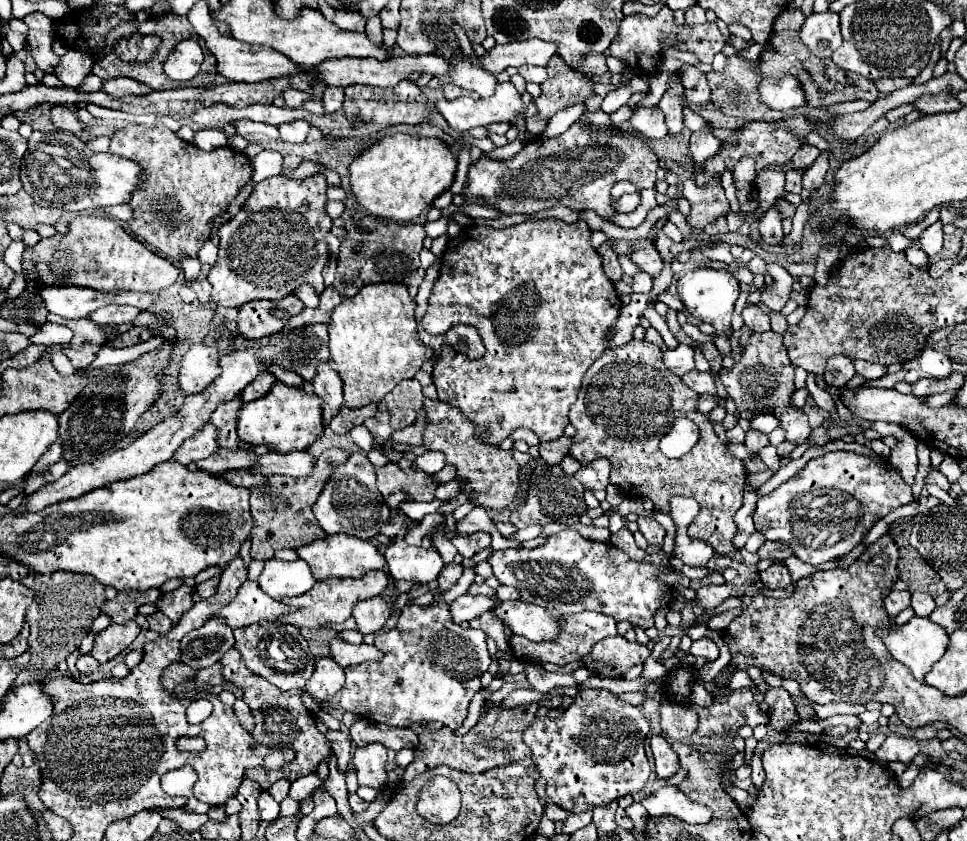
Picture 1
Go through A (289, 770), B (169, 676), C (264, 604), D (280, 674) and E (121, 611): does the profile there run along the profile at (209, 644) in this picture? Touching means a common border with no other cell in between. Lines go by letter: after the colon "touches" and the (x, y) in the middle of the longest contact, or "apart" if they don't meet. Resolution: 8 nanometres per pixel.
A: touches (225, 653)
B: touches (187, 666)
C: touches (224, 621)
D: touches (234, 637)
E: apart

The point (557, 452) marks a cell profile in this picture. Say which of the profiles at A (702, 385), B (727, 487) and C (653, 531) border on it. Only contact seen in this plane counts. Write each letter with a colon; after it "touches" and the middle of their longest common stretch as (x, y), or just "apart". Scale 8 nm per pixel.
A: apart
B: touches (570, 446)
C: apart

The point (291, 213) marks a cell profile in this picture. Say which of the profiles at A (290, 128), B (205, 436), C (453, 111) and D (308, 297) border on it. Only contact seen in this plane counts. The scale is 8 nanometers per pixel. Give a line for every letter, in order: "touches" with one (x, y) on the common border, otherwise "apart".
A: apart
B: apart
C: apart
D: touches (310, 285)

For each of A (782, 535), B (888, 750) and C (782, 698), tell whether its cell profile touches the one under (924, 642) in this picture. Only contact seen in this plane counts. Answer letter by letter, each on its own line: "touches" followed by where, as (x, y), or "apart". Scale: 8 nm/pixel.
A: apart
B: apart
C: apart

